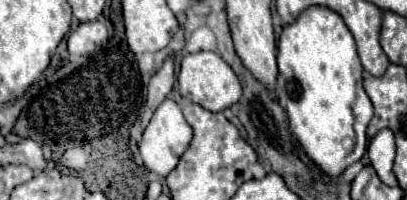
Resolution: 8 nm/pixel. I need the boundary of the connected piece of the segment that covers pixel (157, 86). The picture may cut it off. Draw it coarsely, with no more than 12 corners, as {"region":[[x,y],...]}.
{"region":[[174,55],[150,79],[142,127],[176,81]]}

